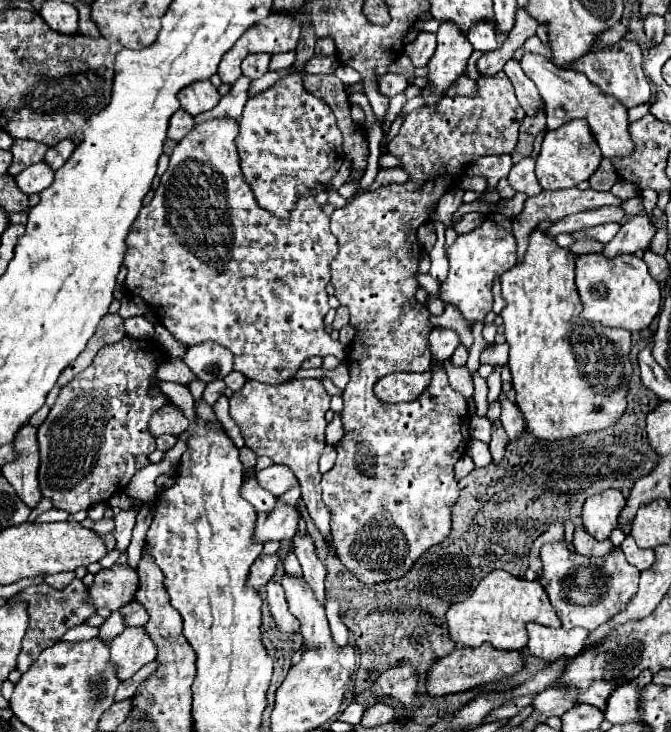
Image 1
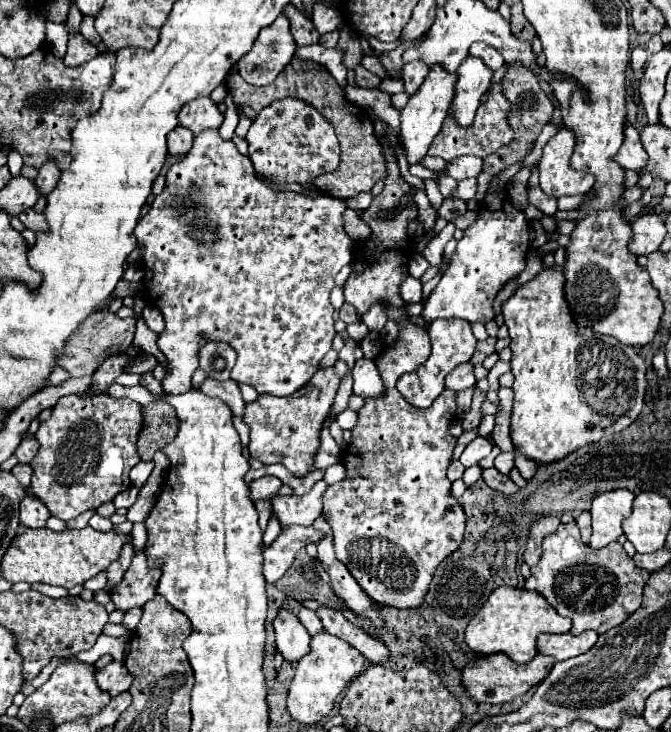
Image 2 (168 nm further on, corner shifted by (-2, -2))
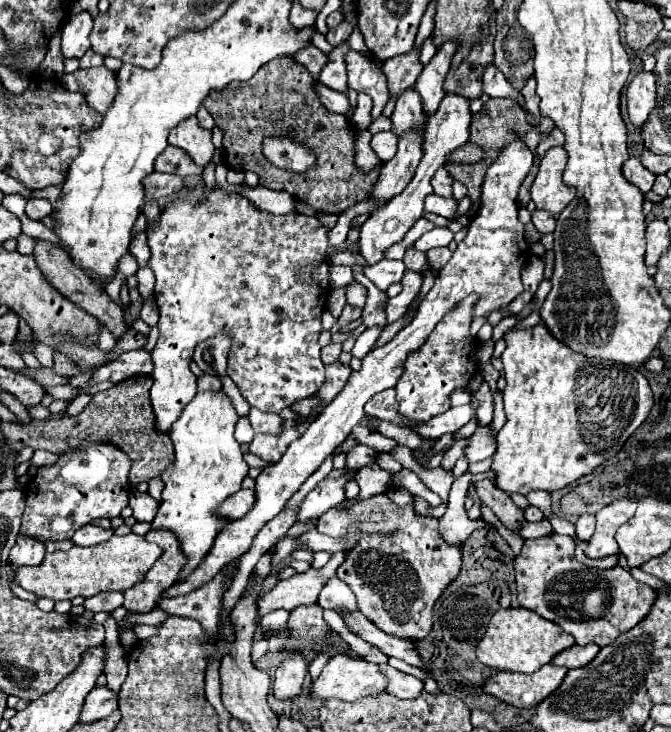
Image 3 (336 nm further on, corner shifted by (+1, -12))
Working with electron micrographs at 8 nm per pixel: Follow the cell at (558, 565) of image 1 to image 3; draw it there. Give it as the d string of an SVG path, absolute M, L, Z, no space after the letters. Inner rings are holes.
M550 534L524 540L524 548L514 560L514 570L520 606L564 628L576 638L578 646L594 642L602 648L610 644L620 632L634 628L654 602L654 590L634 580L622 566L600 570L586 568L574 560L570 536ZM592 592L602 592L604 598L590 598Z

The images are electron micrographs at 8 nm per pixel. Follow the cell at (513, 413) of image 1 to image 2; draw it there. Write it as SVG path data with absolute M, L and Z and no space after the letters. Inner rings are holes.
M515 452L515 468L519 470L519 474L525 478L525 480L531 480L537 472L537 464L533 460L527 460L525 456L521 456L519 452Z

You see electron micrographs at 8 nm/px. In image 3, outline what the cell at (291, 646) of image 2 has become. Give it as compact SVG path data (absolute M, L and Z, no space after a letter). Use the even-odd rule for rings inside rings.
M284 652L284 658L274 674L272 692L276 698L292 698L302 692L302 682L308 674L308 662L302 652Z

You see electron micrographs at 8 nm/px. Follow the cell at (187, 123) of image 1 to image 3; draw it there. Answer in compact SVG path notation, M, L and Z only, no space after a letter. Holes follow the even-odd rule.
M168 146L156 160L154 170L158 172L170 172L170 174L178 174L178 176L200 176L202 168L198 168L194 162L190 162L190 156L186 156L186 152L180 152L180 148L176 146Z

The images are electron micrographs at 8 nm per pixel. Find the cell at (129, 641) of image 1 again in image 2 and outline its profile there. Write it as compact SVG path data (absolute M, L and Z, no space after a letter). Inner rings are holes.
M111 662L101 672L97 672L97 686L101 686L101 690L105 690L111 696L129 690L131 682L133 676L127 672L123 662Z

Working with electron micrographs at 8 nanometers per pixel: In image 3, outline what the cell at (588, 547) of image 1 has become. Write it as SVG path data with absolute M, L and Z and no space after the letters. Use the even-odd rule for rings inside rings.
M588 514L580 516L578 522L576 522L576 534L578 534L578 538L590 540L590 536L594 534L594 526L596 526L596 518L594 516L588 516Z

